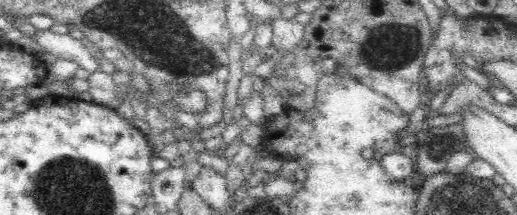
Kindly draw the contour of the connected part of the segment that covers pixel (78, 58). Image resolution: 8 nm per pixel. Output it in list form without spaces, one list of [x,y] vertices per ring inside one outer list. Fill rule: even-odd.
[[[46,29],[43,32],[38,32],[35,38],[36,42],[44,49],[48,57],[57,57],[61,59],[68,59],[69,61],[74,61],[78,64],[80,68],[86,69],[90,74],[95,73],[100,70],[100,65],[96,59],[93,58],[92,50],[88,50],[81,41],[78,39],[73,39],[69,34],[61,35],[51,32],[50,29]]]

